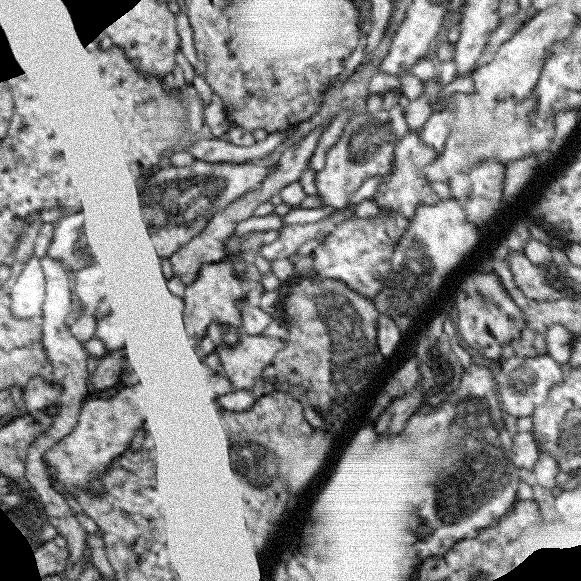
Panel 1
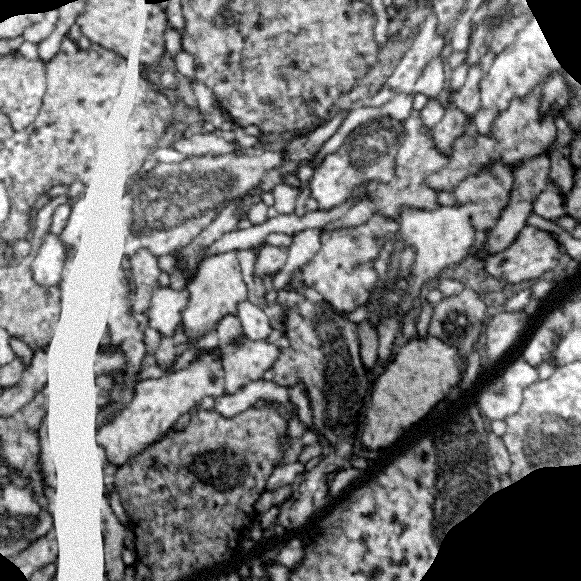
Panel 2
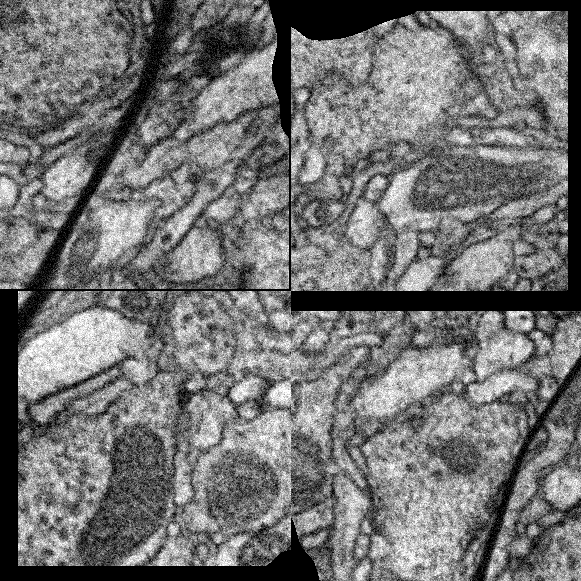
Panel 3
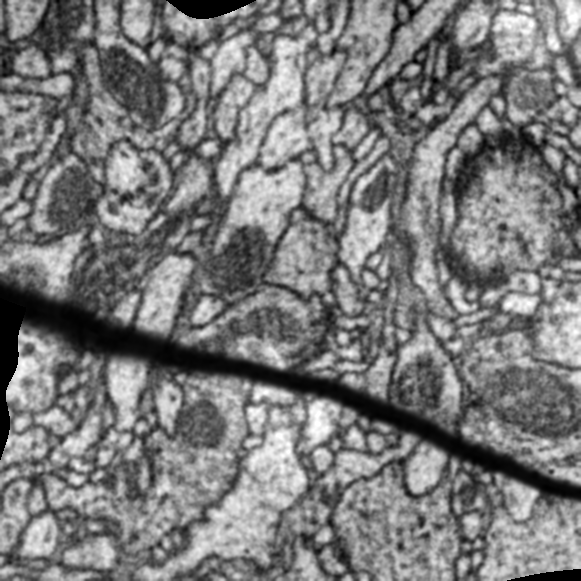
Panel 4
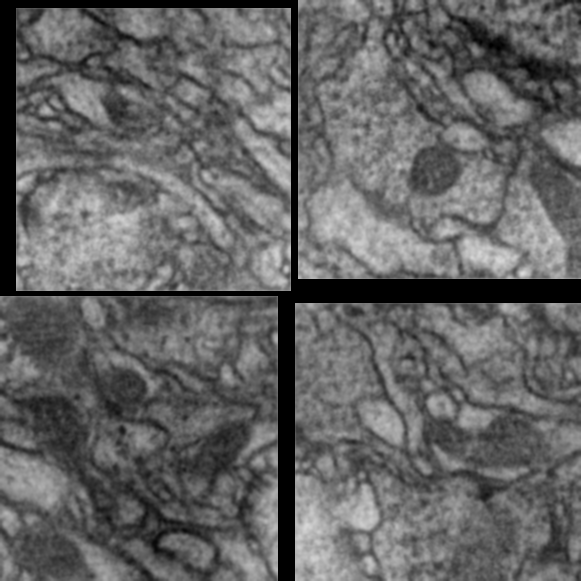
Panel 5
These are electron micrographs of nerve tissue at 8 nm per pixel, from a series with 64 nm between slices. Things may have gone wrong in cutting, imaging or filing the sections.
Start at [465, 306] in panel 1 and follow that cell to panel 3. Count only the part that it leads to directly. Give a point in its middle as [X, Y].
[203, 339]

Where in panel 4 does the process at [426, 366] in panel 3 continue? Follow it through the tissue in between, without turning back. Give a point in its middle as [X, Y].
[246, 523]

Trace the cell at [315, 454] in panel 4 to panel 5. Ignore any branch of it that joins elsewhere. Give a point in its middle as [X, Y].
[403, 317]

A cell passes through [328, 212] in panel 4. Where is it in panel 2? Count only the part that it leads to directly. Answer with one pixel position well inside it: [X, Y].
[418, 156]

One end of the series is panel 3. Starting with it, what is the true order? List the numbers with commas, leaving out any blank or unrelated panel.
3, 2, 1, 5, 4

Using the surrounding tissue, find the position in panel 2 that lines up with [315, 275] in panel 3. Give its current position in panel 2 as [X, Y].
[14, 315]

